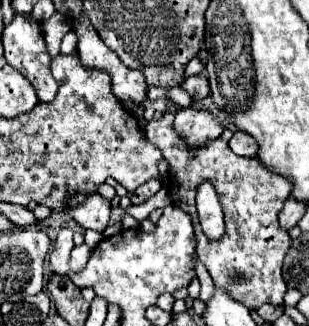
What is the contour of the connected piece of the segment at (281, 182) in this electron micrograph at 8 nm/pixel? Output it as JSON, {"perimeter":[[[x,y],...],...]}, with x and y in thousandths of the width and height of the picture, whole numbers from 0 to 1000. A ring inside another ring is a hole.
{"perimeter":[[[566,322],[528,353],[528,365],[476,371],[469,414],[495,445],[521,457],[528,482],[547,500],[540,586],[553,598],[553,617],[579,641],[612,653],[625,672],[644,801],[670,819],[683,856],[709,880],[748,893],[748,905],[786,923],[806,948],[832,948],[851,929],[877,929],[896,942],[916,936],[916,905],[929,893],[929,874],[909,850],[909,819],[916,819],[916,788],[942,752],[942,727],[929,709],[903,696],[896,660],[916,641],[922,610],[935,604],[942,555],[896,531],[877,531],[825,482],[761,475],[741,457],[741,445],[715,426],[696,426],[670,439],[657,457],[638,457],[625,469],[560,396],[560,353],[573,334],[579,328]],[[670,549],[696,567],[728,653],[735,709],[709,739],[676,739],[657,721],[631,647],[638,574]]]}

